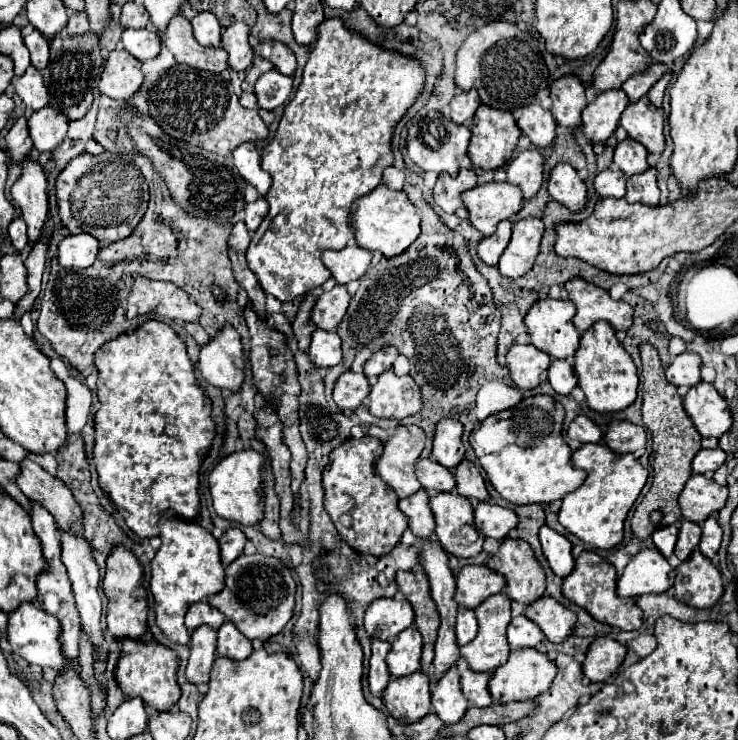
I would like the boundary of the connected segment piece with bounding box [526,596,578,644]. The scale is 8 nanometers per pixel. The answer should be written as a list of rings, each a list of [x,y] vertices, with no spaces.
[[[544,596],[534,604],[530,604],[526,610],[526,616],[532,622],[536,622],[546,634],[546,638],[554,644],[560,644],[566,638],[570,638],[574,632],[574,624],[578,620],[574,612],[570,612],[550,596]]]

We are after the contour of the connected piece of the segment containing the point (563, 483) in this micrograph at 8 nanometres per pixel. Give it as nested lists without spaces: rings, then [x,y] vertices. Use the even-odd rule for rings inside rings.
[[[534,394],[522,398],[518,406],[492,414],[476,426],[470,436],[470,444],[480,466],[486,470],[490,484],[502,498],[512,504],[550,504],[554,500],[562,500],[568,492],[574,492],[586,480],[586,472],[572,464],[572,450],[562,438],[562,420],[564,408],[556,398],[548,394]]]

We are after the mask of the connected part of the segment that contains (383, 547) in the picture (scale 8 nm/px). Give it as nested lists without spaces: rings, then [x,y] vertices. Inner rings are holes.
[[[364,436],[360,440],[348,438],[338,448],[334,448],[334,452],[330,452],[328,466],[324,468],[322,484],[324,484],[324,492],[326,492],[326,500],[324,500],[326,512],[330,514],[342,540],[358,554],[372,554],[372,556],[390,554],[394,550],[394,546],[400,542],[402,532],[408,528],[408,520],[398,508],[396,492],[376,474],[376,462],[382,456],[382,448],[384,448],[384,444],[372,436]]]

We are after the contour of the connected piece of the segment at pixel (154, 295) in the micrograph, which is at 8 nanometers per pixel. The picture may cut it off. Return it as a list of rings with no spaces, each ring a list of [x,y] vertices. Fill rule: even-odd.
[[[138,276],[128,296],[126,316],[136,318],[138,314],[152,314],[152,312],[172,320],[198,322],[202,308],[198,308],[198,304],[176,284],[156,282]]]

